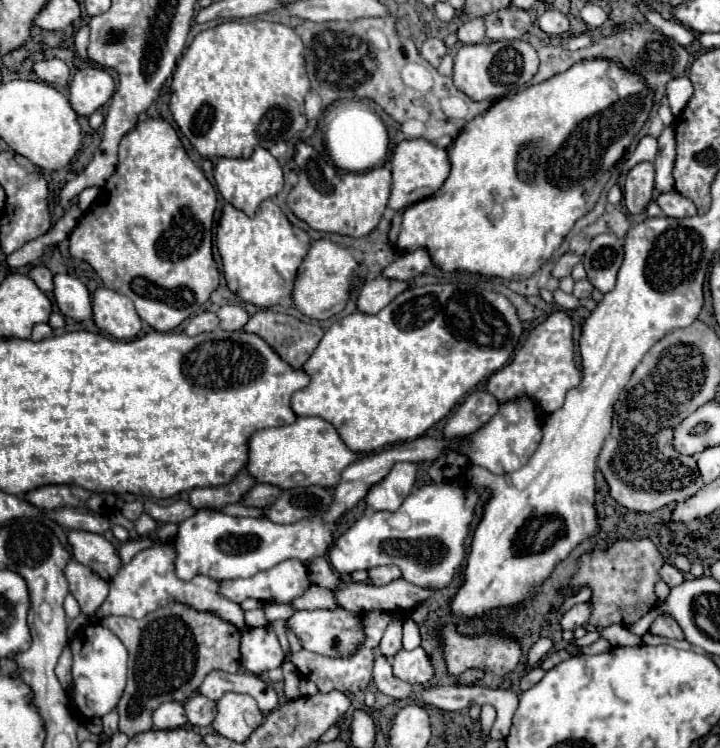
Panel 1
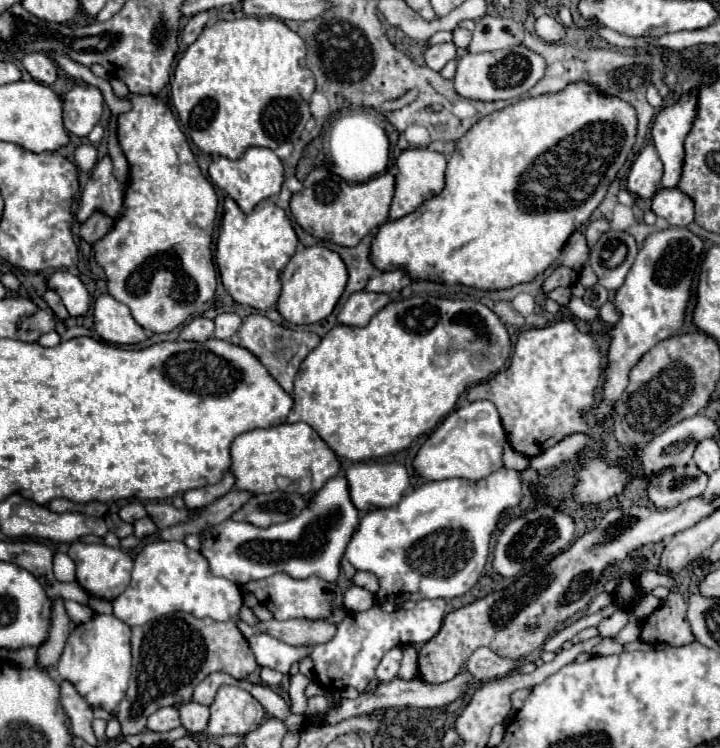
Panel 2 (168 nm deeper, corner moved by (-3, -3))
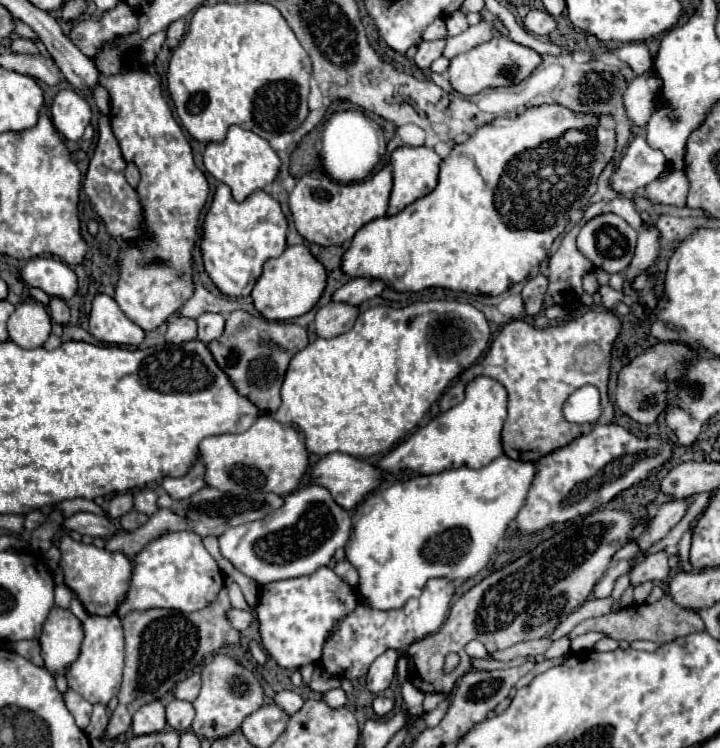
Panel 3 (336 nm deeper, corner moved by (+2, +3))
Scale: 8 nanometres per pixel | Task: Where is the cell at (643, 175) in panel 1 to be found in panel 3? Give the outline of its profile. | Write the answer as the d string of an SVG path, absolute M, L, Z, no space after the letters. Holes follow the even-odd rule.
M636 136L630 142L610 182L612 188L620 194L634 194L648 186L652 180L656 180L664 172L664 168L666 168L664 154L660 150L650 148L642 136Z

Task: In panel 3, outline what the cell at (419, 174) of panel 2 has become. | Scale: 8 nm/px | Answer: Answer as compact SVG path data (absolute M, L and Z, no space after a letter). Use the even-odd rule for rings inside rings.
M400 146L392 152L394 188L390 194L388 214L394 216L414 200L434 190L438 180L440 156L428 146Z

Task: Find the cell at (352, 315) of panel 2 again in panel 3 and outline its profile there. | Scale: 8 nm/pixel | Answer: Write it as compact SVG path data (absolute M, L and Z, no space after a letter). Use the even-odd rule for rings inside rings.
M330 302L322 306L316 314L314 328L322 338L334 338L350 330L360 314L360 306L350 306L346 302Z

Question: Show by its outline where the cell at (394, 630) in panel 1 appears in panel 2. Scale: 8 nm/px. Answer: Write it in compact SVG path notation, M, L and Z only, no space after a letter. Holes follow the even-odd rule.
M393 648L393 650L389 650L389 652L383 656L381 664L377 666L377 680L379 680L379 682L391 682L391 680L397 676L401 656L403 656L403 654L401 654L401 648Z

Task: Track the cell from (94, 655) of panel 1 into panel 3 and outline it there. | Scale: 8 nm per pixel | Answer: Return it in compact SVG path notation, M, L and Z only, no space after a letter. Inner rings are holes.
M116 614L112 616L88 616L82 622L84 640L80 656L66 668L66 680L72 690L76 690L90 704L108 704L112 696L118 694L122 684L124 666L124 632L122 622Z

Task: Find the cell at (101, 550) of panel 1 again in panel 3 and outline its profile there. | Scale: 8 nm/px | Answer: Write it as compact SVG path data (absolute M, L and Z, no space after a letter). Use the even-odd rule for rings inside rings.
M68 534L60 540L60 550L64 550L60 566L64 570L66 586L78 596L86 612L92 616L114 614L120 600L124 598L124 592L128 590L128 580L130 580L130 570L132 570L130 560L122 552L110 552L94 544L76 542Z

